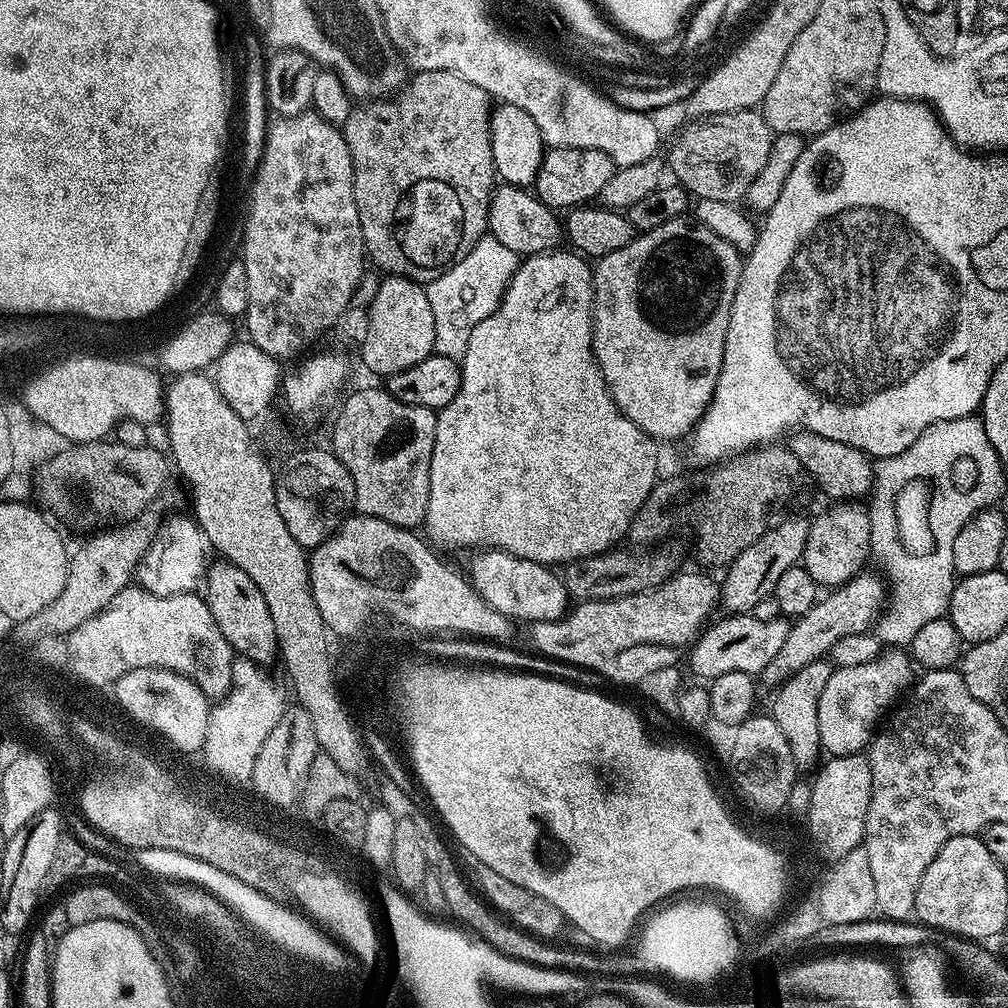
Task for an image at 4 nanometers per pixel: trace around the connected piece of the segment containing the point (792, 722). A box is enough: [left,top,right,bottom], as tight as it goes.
[770,658,834,770]

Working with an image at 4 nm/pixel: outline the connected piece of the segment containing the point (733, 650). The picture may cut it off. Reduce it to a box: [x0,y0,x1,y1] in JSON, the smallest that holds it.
[691,614,789,678]

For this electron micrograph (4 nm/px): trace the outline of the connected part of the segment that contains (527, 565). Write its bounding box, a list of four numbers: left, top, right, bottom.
[467,548,570,622]

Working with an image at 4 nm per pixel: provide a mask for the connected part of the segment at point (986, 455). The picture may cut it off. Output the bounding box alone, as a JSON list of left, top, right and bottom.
[868,414,1006,645]

